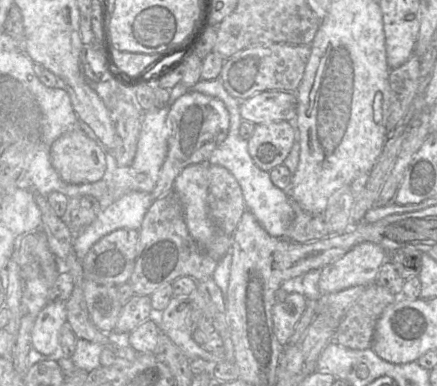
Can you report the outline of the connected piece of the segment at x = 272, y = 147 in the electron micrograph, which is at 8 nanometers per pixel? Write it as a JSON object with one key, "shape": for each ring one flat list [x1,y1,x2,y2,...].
{"shape":[[293,122,257,124,248,140,248,152,260,169,270,171,284,163,296,140,298,133]]}

